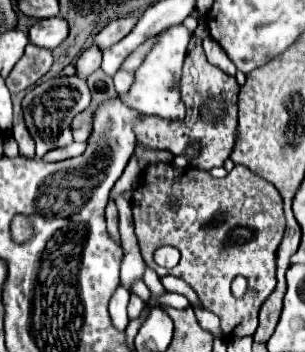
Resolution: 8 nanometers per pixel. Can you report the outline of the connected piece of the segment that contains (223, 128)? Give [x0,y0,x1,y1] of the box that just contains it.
[134,46,240,170]

